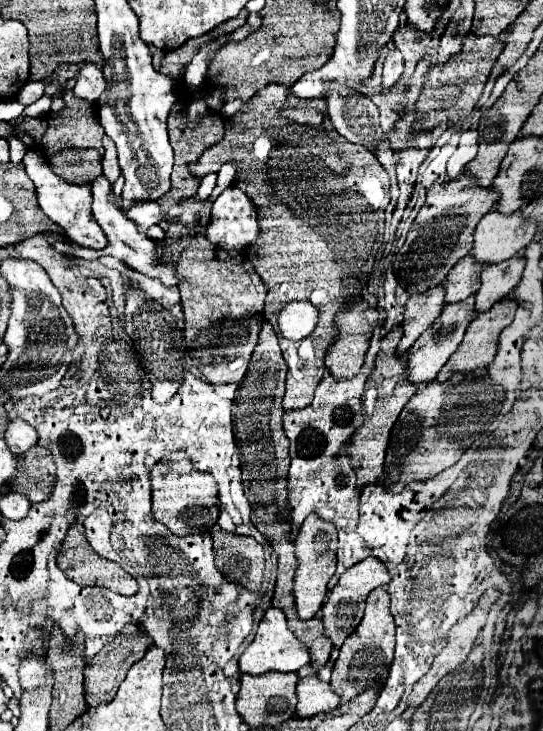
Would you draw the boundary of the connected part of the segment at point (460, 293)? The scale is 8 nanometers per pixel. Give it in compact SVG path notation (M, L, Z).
M465 256L465 260L459 260L443 284L445 302L459 302L475 294L481 284L479 274L481 274L481 264L477 264L471 256Z

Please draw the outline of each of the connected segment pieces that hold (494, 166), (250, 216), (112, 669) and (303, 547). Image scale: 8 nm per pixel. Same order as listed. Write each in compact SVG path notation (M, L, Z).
M481 140L477 156L465 166L465 172L473 172L473 180L483 188L491 186L509 144L511 140Z
M229 186L223 190L223 194L213 202L211 220L203 226L205 236L211 244L217 244L221 248L227 248L229 254L243 252L247 246L251 246L259 236L259 216L253 200L237 186Z
M127 624L125 630L121 630L117 634L117 638L113 642L109 642L87 666L85 666L85 698L89 706L99 706L99 704L107 704L115 698L115 692L121 684L121 680L125 680L127 670L143 658L143 654L147 652L147 648L151 646L151 638L141 630L139 624Z
M311 514L305 518L303 526L299 528L299 534L293 542L295 546L295 556L297 556L297 572L293 580L293 598L295 598L295 608L297 616L305 622L315 618L317 610L323 606L327 598L327 584L331 576L335 574L335 564L337 564L337 532L335 526L321 520L319 516Z

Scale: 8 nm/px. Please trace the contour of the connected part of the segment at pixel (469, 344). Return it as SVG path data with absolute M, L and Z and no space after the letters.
M507 296L507 298L503 298L501 302L497 302L489 312L479 314L479 316L469 324L469 328L467 328L467 332L465 332L465 338L463 338L461 346L457 348L457 352L449 358L449 362L447 362L447 364L441 368L441 372L437 374L437 380L439 380L439 382L447 382L447 380L451 378L451 374L455 374L455 372L465 374L465 372L473 372L475 368L485 368L485 366L489 366L489 364L493 362L493 358L495 358L495 352L497 352L497 336L499 336L499 332L501 332L503 328L507 328L507 326L513 322L515 308L517 308L517 302L515 302L511 296Z

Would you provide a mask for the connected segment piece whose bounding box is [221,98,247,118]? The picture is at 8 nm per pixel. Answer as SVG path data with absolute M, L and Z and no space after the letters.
M237 98L237 100L233 100L233 102L225 102L225 106L221 108L221 112L223 112L227 118L231 118L231 116L237 116L237 114L241 114L245 104L247 104L247 102L243 102L241 98Z

